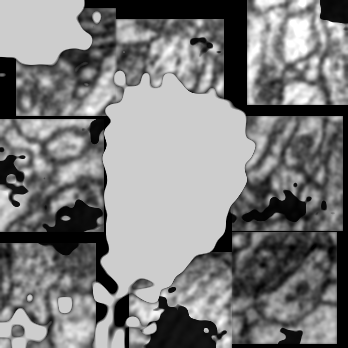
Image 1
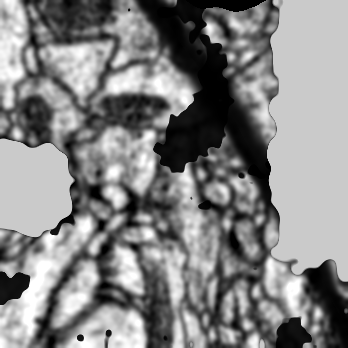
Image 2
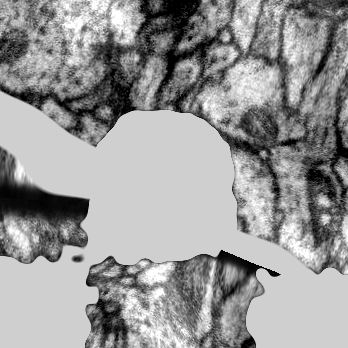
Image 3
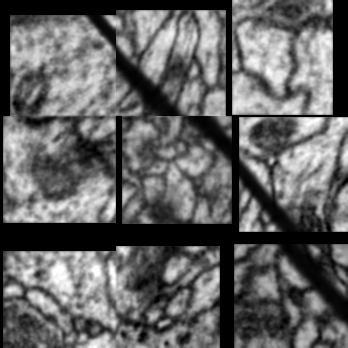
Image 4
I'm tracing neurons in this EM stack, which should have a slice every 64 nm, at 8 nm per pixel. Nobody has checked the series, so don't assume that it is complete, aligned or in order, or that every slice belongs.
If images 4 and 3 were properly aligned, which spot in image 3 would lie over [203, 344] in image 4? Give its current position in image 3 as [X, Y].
[161, 310]

